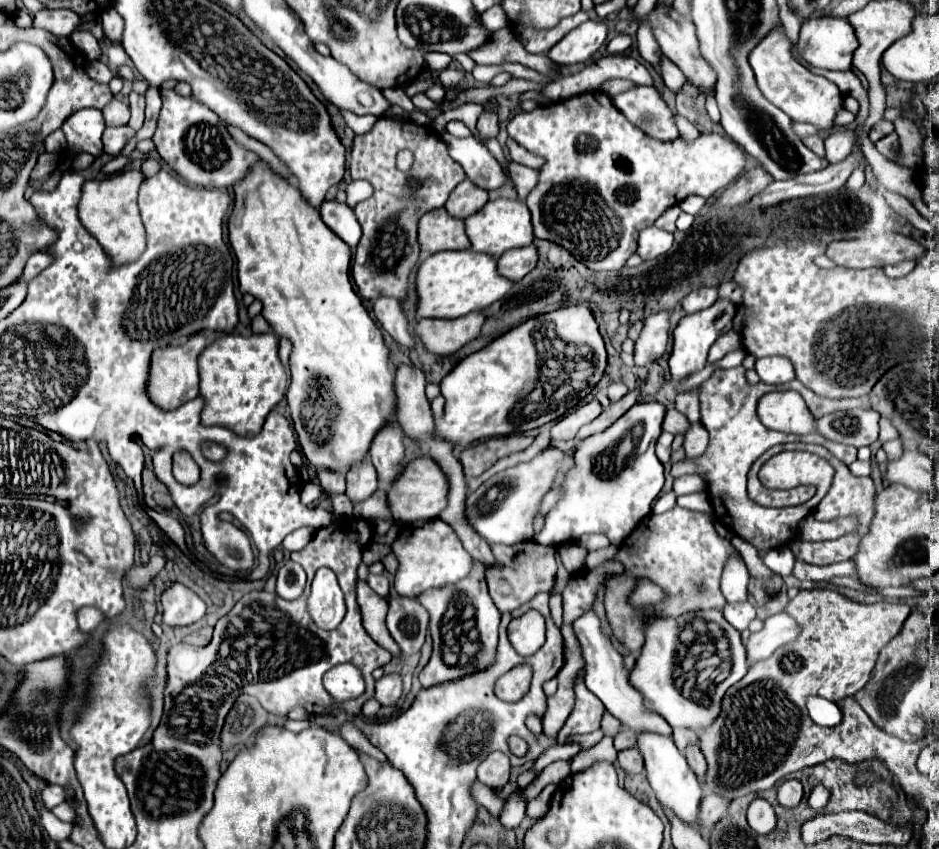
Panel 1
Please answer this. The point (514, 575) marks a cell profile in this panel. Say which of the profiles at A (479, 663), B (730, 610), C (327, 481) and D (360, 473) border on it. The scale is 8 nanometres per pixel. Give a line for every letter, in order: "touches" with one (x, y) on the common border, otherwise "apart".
A: touches (489, 593)
B: apart
C: apart
D: apart

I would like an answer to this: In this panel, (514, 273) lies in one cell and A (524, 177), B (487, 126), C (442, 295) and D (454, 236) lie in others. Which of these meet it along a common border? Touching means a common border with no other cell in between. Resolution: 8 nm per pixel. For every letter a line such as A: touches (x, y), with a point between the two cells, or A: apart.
A: apart
B: apart
C: touches (503, 274)
D: apart

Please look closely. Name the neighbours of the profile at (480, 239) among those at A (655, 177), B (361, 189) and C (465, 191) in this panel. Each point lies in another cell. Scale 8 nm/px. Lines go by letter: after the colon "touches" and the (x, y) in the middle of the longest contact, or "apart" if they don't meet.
A: touches (530, 218)
B: apart
C: touches (477, 209)

